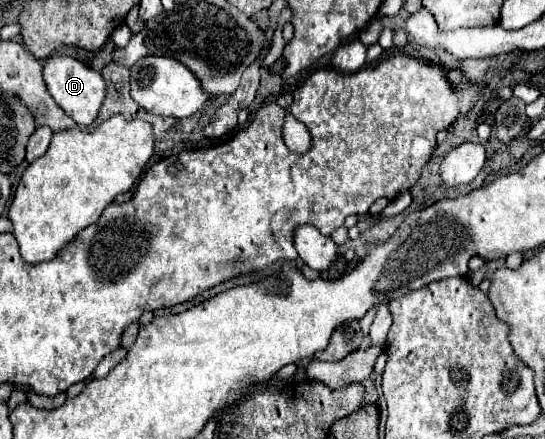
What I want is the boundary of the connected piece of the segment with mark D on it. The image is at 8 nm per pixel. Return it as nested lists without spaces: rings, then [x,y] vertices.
[[[52,55],[44,65],[44,81],[46,81],[50,95],[66,111],[66,115],[70,115],[82,127],[92,125],[92,121],[96,119],[96,115],[102,107],[102,101],[106,97],[106,83],[104,83],[102,73],[94,73],[92,67],[84,65],[82,61],[78,61],[74,57]]]

